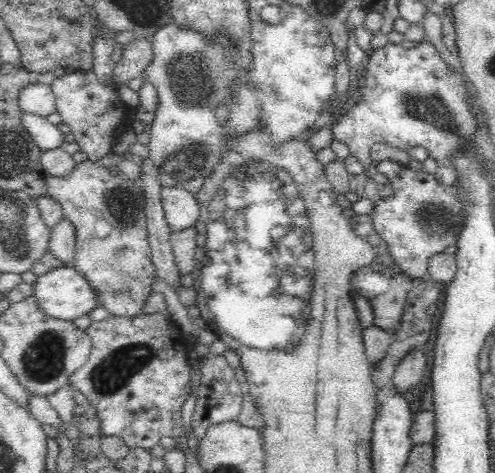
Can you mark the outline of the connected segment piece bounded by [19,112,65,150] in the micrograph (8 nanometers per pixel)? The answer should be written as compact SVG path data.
M23 112L22 115L19 115L19 120L22 127L42 150L58 148L64 142L65 136L62 136L57 126L51 124L46 117Z

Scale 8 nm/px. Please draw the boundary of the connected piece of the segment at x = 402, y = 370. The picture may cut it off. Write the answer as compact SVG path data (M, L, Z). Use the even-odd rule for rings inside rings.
M422 349L411 350L396 367L394 376L391 378L390 387L396 389L396 393L404 394L420 384L424 371L428 364Z

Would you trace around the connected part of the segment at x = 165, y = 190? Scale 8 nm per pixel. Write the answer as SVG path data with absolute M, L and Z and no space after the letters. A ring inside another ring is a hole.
M166 186L161 189L161 202L166 222L172 231L184 230L199 218L199 204L192 193Z

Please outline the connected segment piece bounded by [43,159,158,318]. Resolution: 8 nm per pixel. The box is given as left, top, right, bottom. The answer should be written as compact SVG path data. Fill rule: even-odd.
M90 159L76 163L66 176L44 177L45 195L60 204L64 219L74 226L76 242L72 267L99 296L98 305L102 305L111 317L134 318L140 314L148 295L158 288L143 208L146 197L140 191L140 182L129 180L120 172L113 174L98 161ZM100 220L111 226L107 236L100 237L96 233L96 222Z

